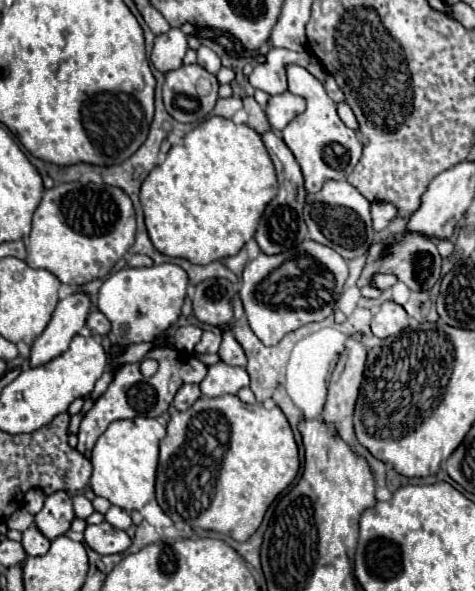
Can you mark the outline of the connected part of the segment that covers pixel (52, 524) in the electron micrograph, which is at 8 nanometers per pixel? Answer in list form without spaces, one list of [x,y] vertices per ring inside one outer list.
[[[56,491],[46,497],[42,511],[36,515],[36,525],[48,539],[56,539],[70,529],[72,519],[72,497],[66,491]]]

